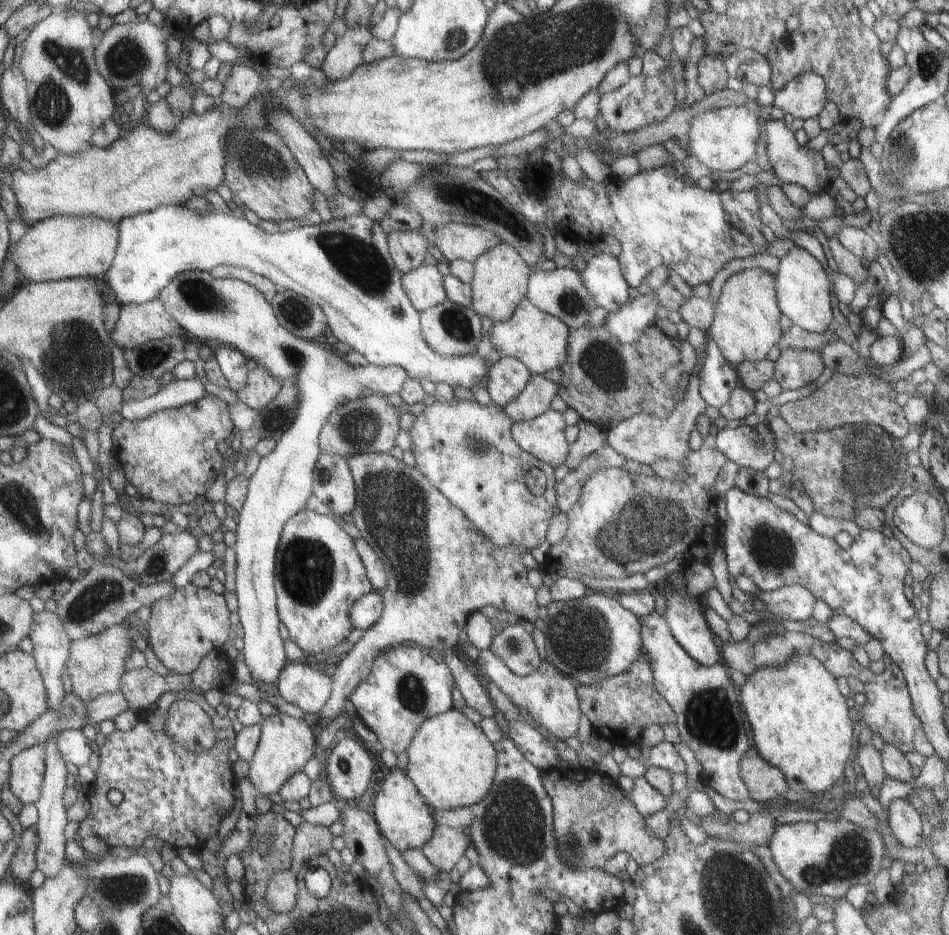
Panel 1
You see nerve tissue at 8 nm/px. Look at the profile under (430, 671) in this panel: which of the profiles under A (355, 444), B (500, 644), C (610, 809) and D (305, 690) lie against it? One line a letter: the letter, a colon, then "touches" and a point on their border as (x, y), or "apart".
A: apart
B: apart
C: apart
D: apart

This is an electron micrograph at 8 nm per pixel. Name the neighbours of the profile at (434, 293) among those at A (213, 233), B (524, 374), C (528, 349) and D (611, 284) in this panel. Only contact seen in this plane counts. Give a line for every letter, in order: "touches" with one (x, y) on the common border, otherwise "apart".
A: touches (408, 294)
B: apart
C: apart
D: apart

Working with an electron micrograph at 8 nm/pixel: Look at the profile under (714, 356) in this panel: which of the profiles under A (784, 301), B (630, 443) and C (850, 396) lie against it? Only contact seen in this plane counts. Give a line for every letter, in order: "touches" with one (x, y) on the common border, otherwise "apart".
A: apart
B: touches (698, 391)
C: apart

